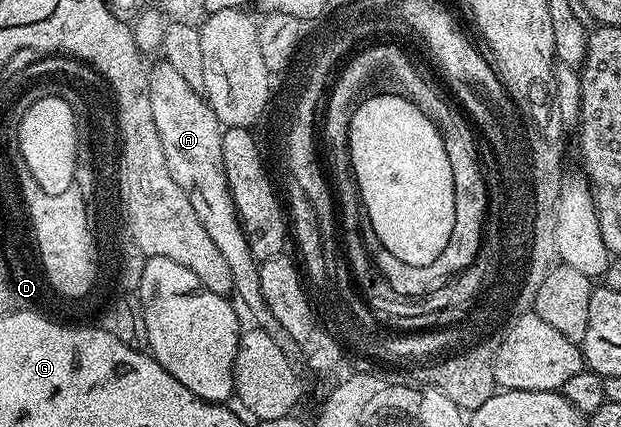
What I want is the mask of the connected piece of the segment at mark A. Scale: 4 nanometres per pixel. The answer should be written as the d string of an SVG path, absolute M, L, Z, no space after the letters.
M160 63L149 72L150 105L153 108L154 123L166 154L167 167L178 187L185 192L194 215L202 222L206 233L210 235L215 247L225 256L233 279L232 293L240 296L239 304L248 308L253 317L255 328L264 329L286 355L295 358L298 353L296 341L290 339L288 332L274 319L270 307L266 307L266 299L262 299L262 283L260 282L260 265L250 251L249 241L241 227L239 213L233 201L232 192L225 175L225 161L222 159L221 124L214 111L208 105L203 94L192 87L186 79L166 63Z

